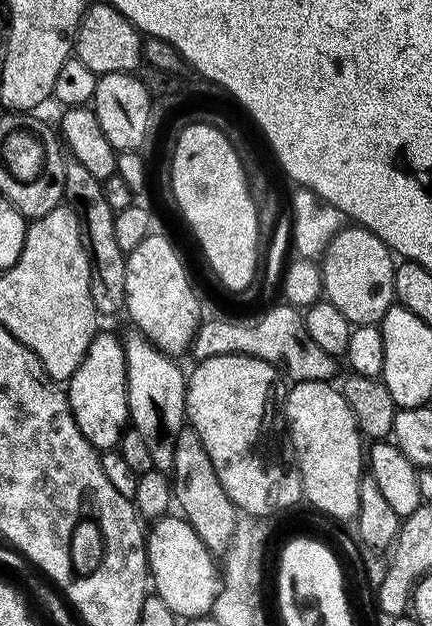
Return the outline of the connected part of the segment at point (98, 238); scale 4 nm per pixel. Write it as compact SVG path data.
M70 159L65 162L64 168L64 200L71 208L79 221L79 236L82 239L83 251L88 257L88 266L91 273L91 297L94 300L96 311L101 315L116 315L125 310L126 301L126 252L118 247L114 237L114 225L117 212L110 209L104 196L103 182L92 173L87 172L86 167L80 162Z

